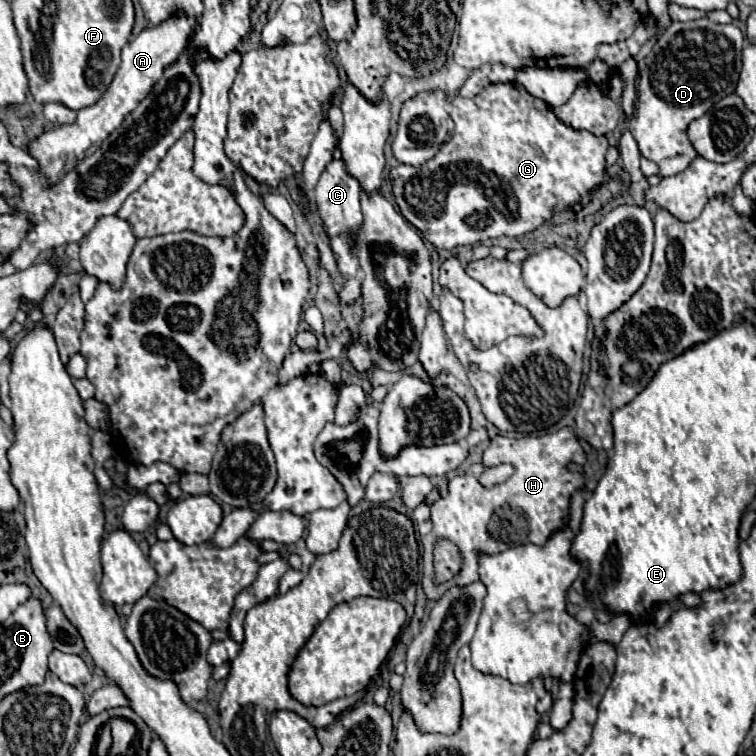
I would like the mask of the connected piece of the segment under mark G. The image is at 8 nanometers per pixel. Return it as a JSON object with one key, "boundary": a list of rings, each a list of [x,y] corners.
{"boundary":[[[517,82],[489,84],[473,98],[455,96],[449,104],[449,114],[455,122],[453,136],[449,142],[441,144],[431,160],[417,168],[399,164],[389,172],[401,214],[439,250],[473,246],[497,236],[533,232],[605,182],[607,138],[563,124],[549,104],[531,96]]]}

